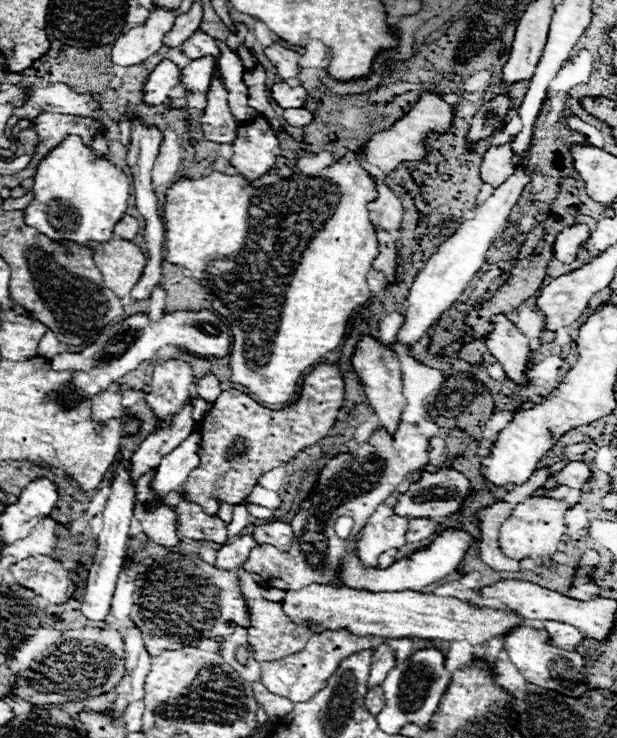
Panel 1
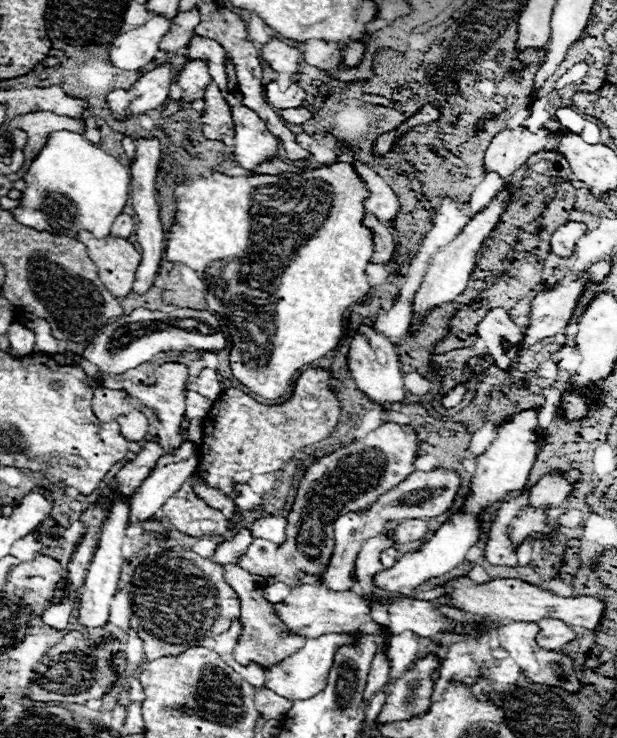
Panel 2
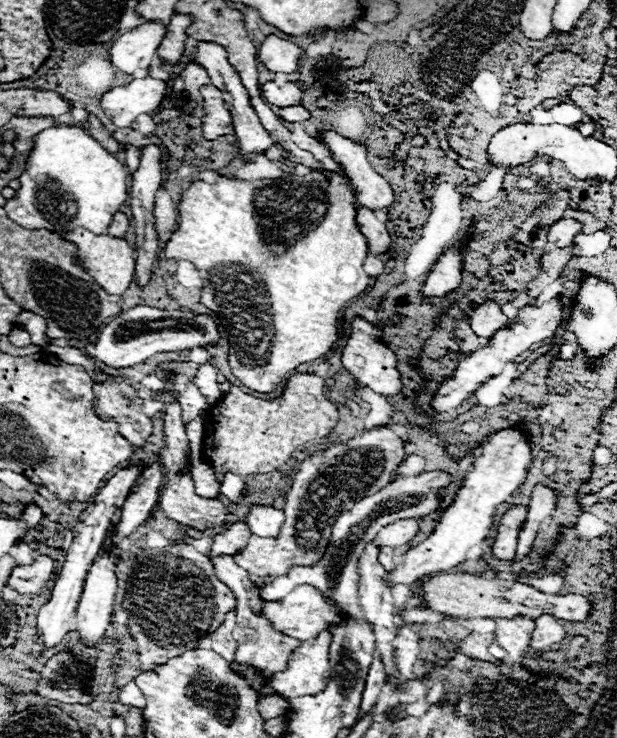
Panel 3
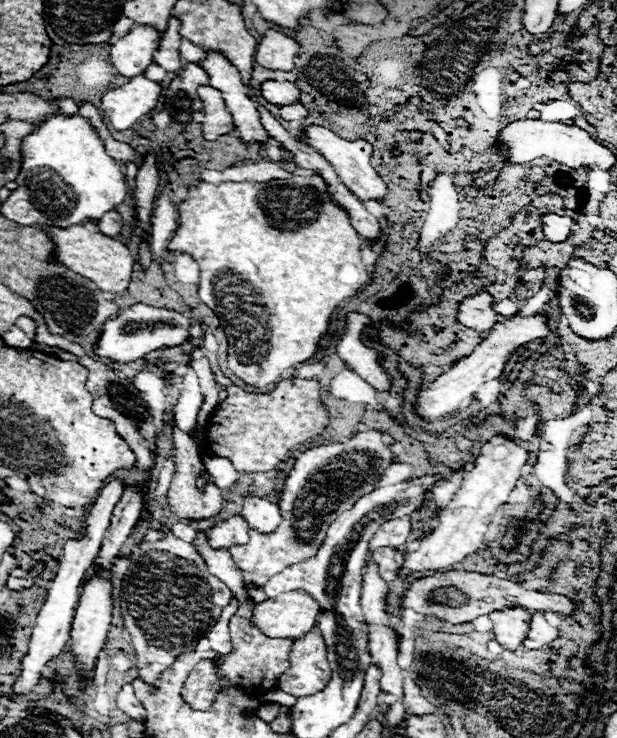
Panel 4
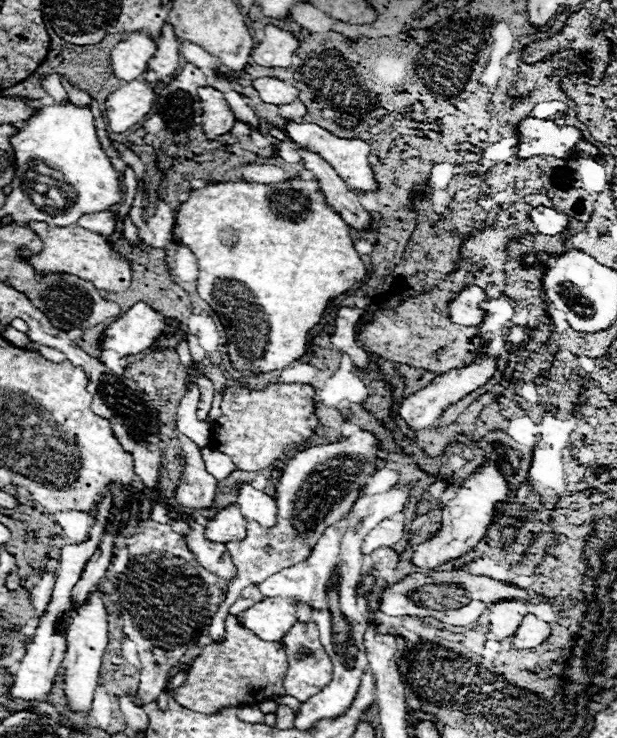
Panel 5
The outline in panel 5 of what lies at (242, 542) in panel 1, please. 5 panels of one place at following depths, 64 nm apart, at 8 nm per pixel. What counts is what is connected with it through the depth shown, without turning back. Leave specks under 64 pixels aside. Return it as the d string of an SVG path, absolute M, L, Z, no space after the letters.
M230 504L220 508L208 522L206 522L206 538L212 542L230 542L230 540L244 540L246 538L246 518L242 516L240 508Z

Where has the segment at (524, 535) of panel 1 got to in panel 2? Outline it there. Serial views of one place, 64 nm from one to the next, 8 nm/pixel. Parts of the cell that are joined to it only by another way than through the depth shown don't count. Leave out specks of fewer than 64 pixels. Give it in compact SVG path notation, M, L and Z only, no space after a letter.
M528 506L518 518L512 520L510 524L510 536L512 536L512 542L514 542L514 548L520 546L520 542L526 538L526 536L534 536L536 540L542 538L542 528L546 524L546 514L542 510L534 510L532 506Z

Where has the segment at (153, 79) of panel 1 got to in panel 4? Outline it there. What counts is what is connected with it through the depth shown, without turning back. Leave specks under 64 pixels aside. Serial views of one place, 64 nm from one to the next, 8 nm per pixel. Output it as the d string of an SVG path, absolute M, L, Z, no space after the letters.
M136 76L128 84L106 92L102 98L102 110L114 130L128 130L156 106L158 96L158 82Z

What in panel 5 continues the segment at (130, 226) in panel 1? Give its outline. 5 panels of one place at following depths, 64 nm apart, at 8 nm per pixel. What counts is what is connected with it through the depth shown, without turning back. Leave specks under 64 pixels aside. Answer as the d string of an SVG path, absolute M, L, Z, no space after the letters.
M108 210L104 214L86 214L84 218L80 218L78 226L102 236L110 236L116 232L116 218Z

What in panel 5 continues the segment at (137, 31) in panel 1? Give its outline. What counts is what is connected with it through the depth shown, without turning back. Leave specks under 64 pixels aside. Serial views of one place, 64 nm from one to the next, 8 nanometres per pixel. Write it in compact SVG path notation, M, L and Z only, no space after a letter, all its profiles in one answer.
M146 32L128 34L126 40L118 42L110 54L114 76L130 82L146 72L148 60L156 52L156 42Z

